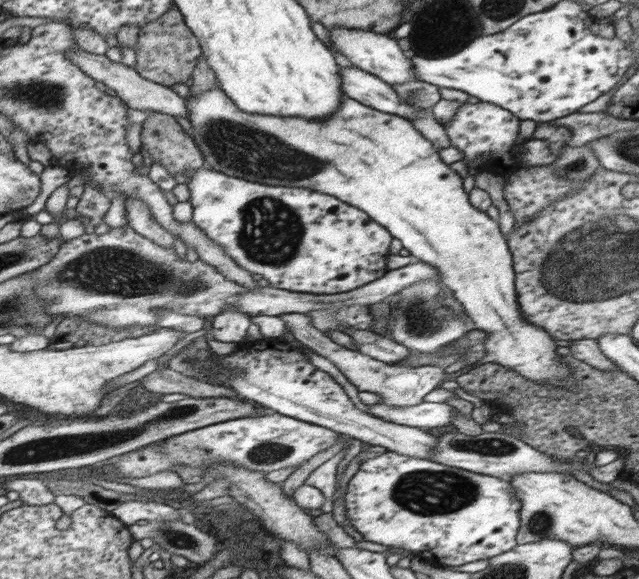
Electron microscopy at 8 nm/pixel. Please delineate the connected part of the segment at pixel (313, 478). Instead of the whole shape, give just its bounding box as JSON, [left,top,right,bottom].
[304,452,344,513]

